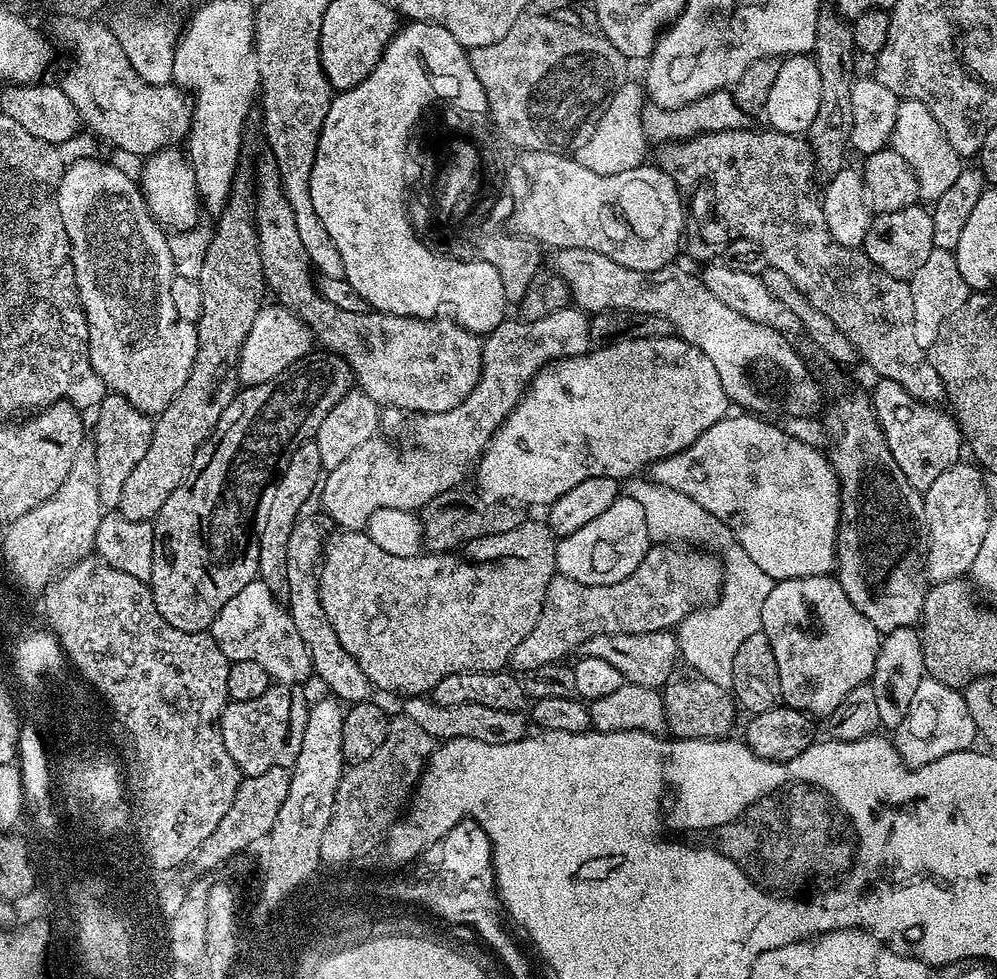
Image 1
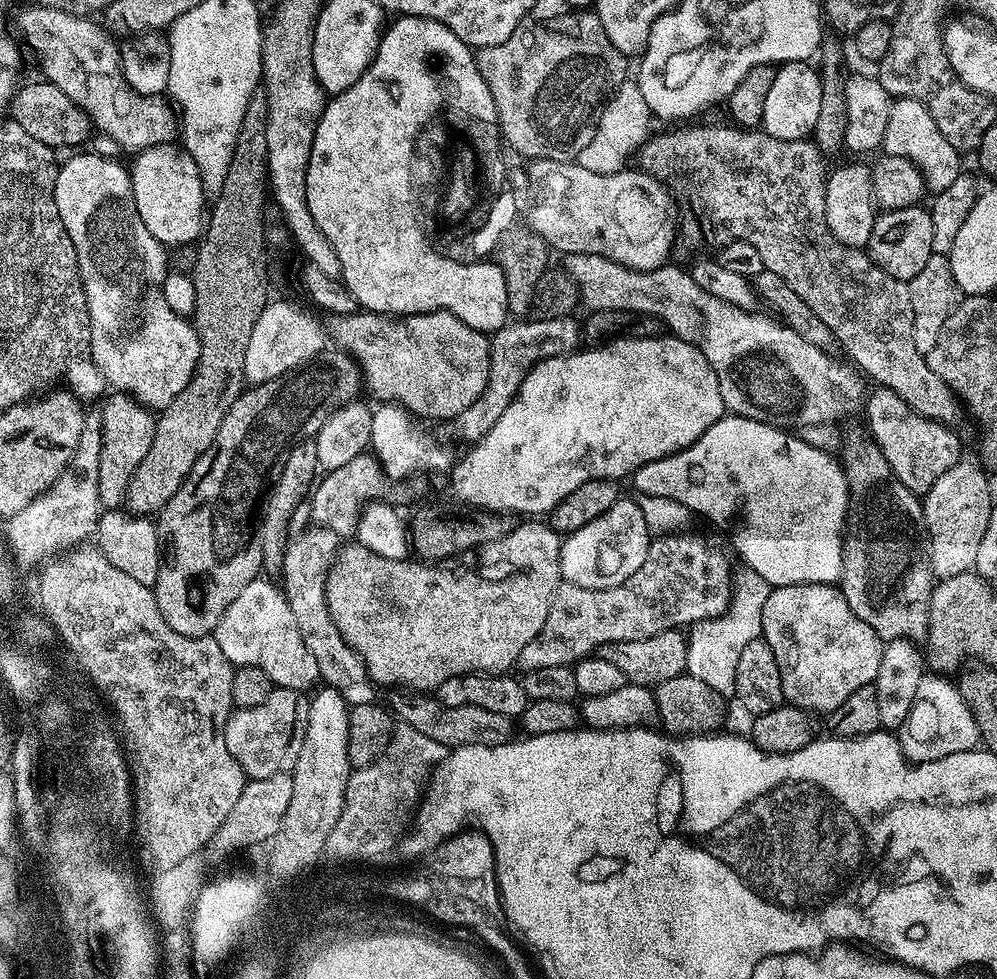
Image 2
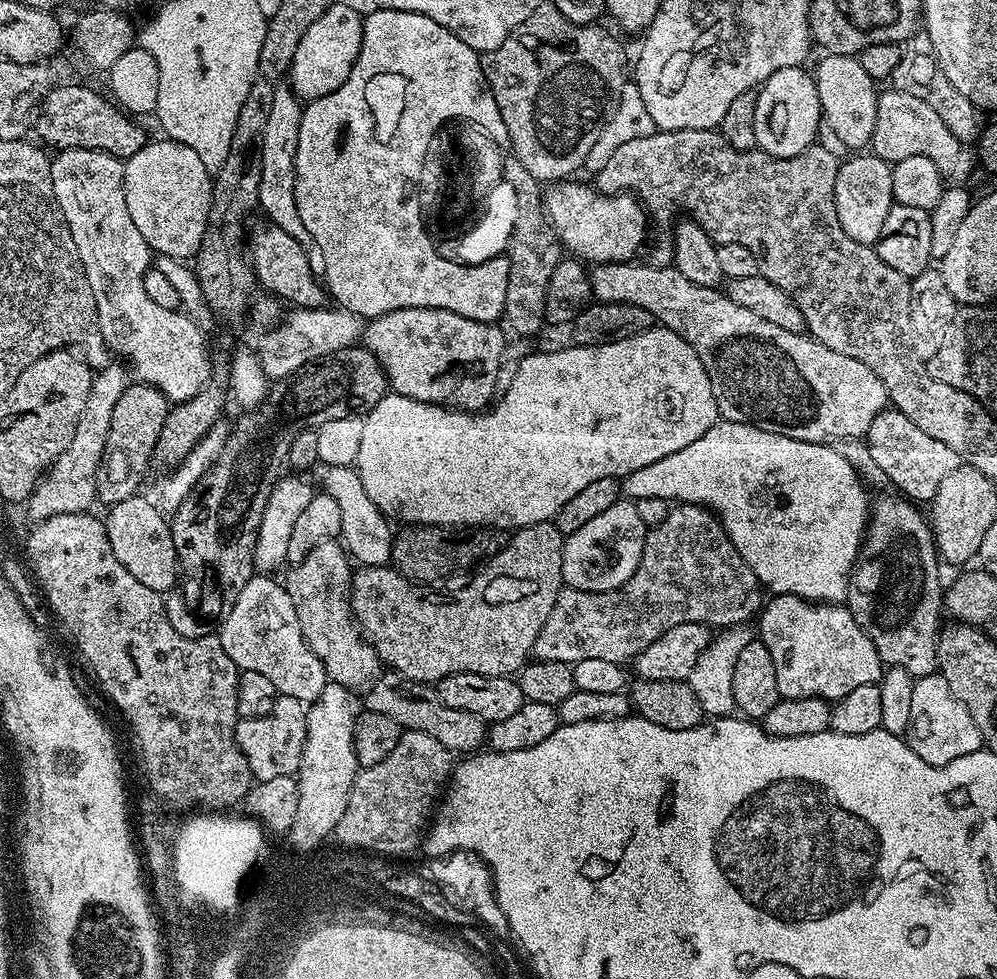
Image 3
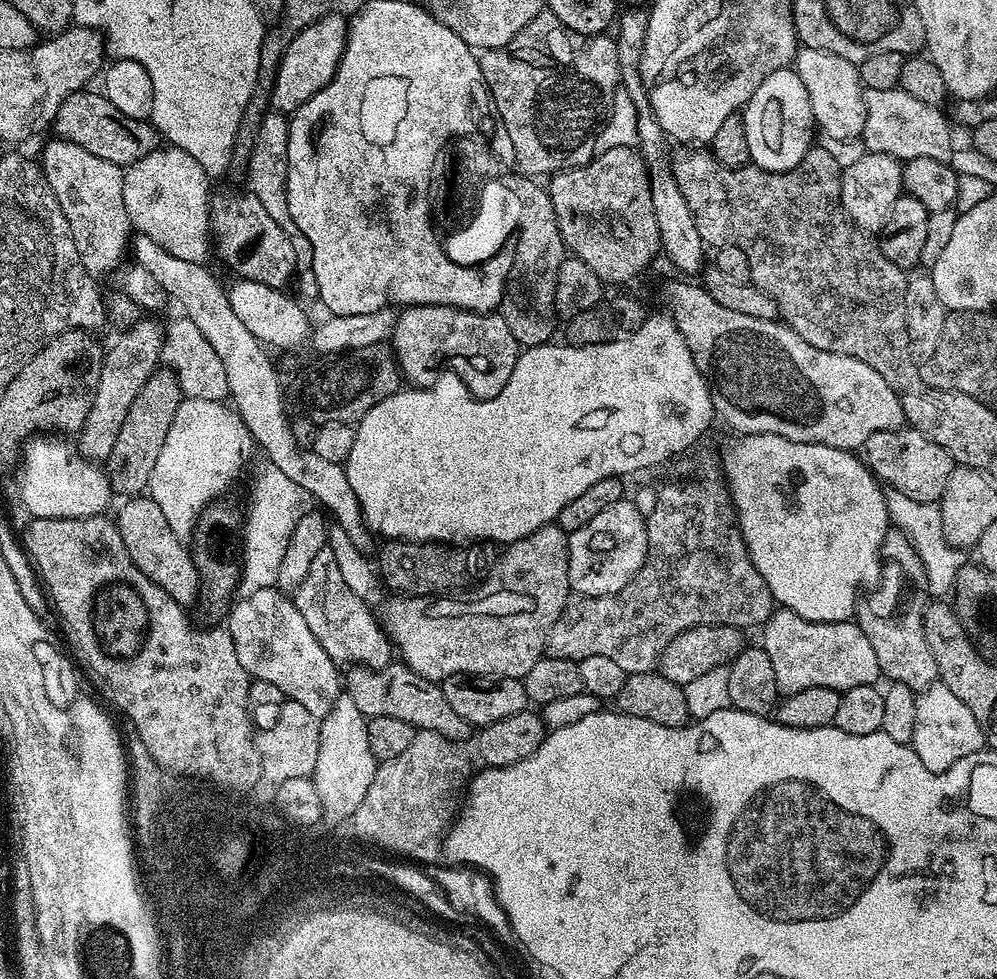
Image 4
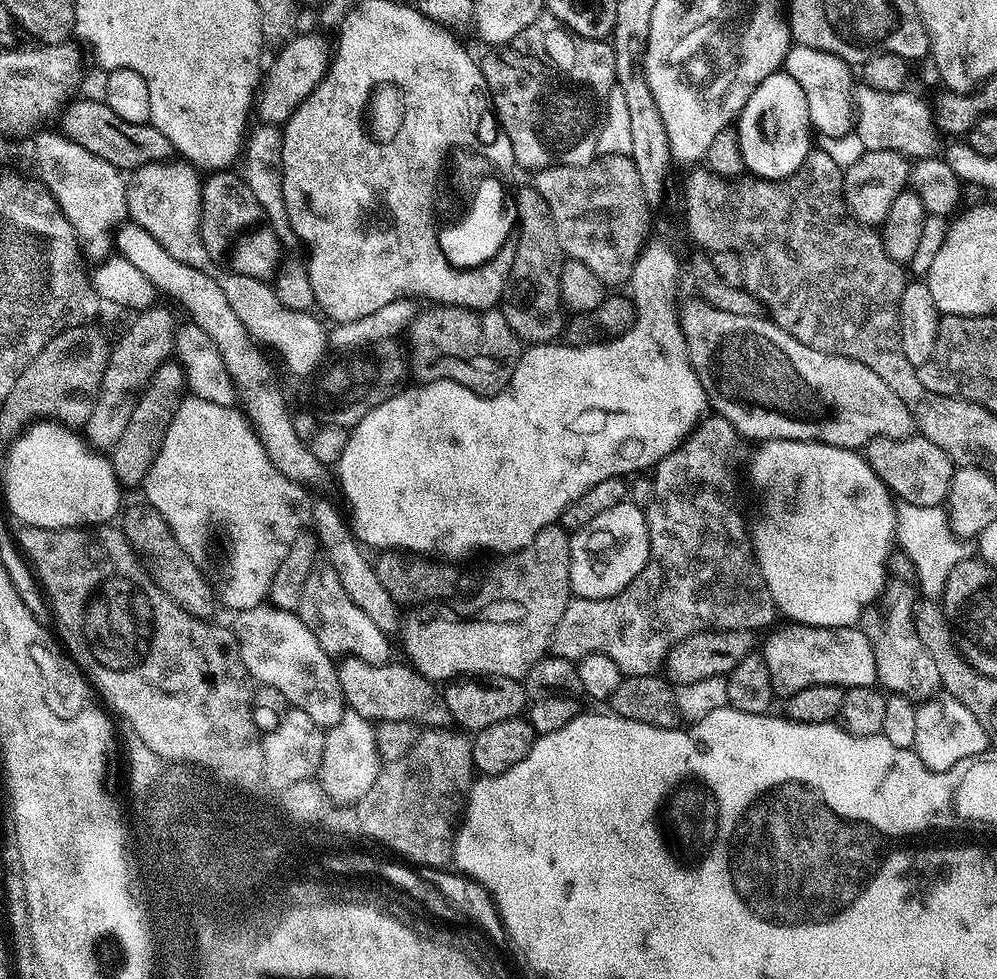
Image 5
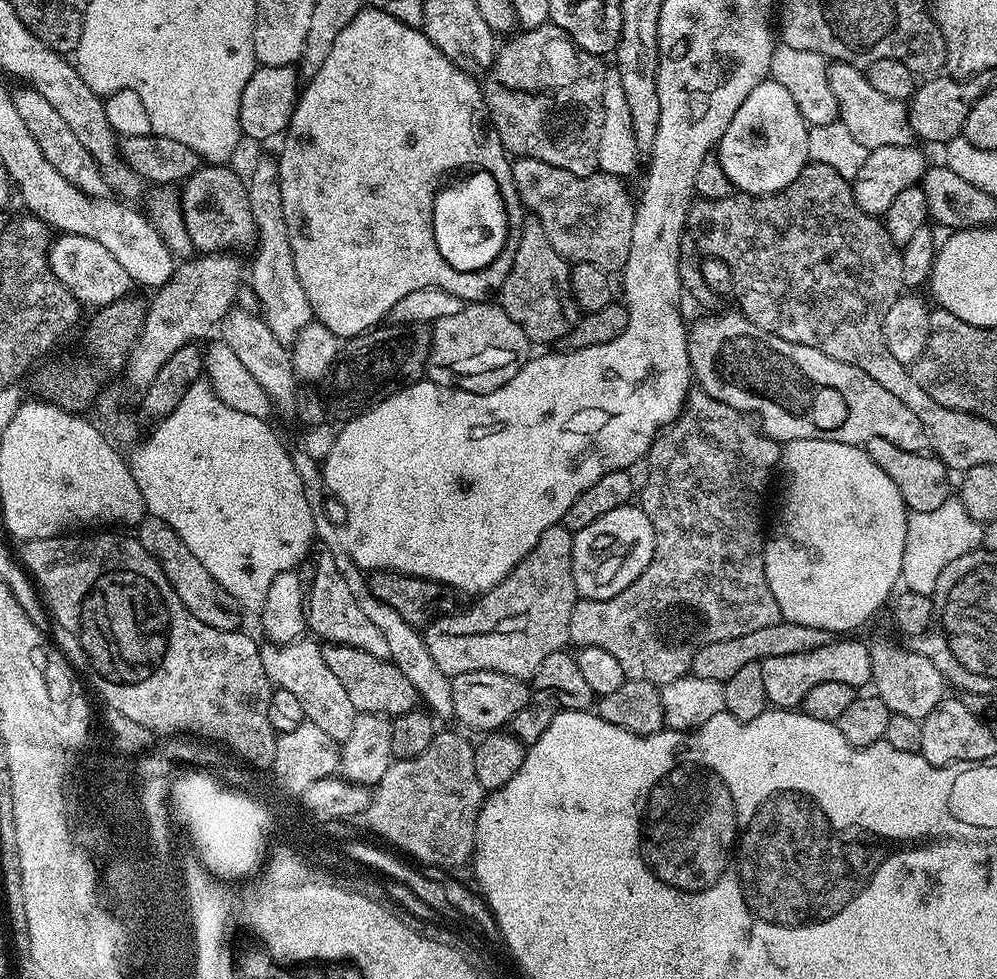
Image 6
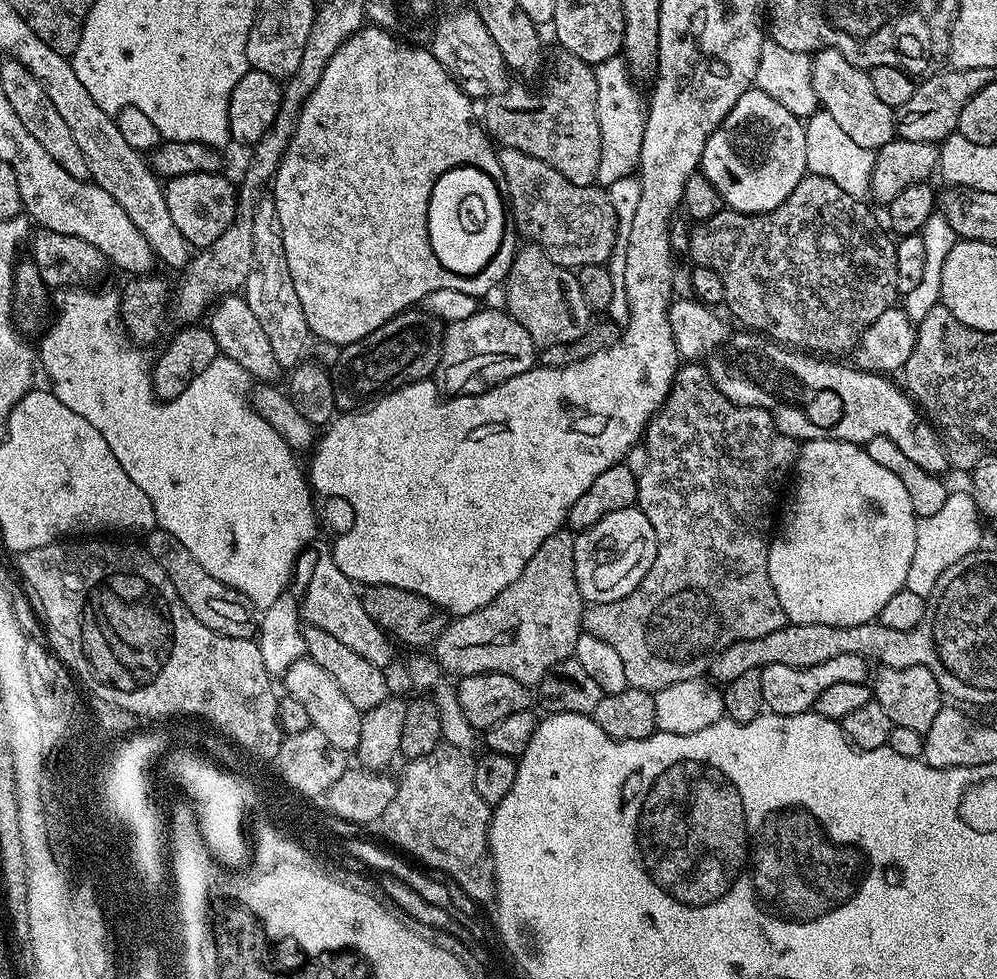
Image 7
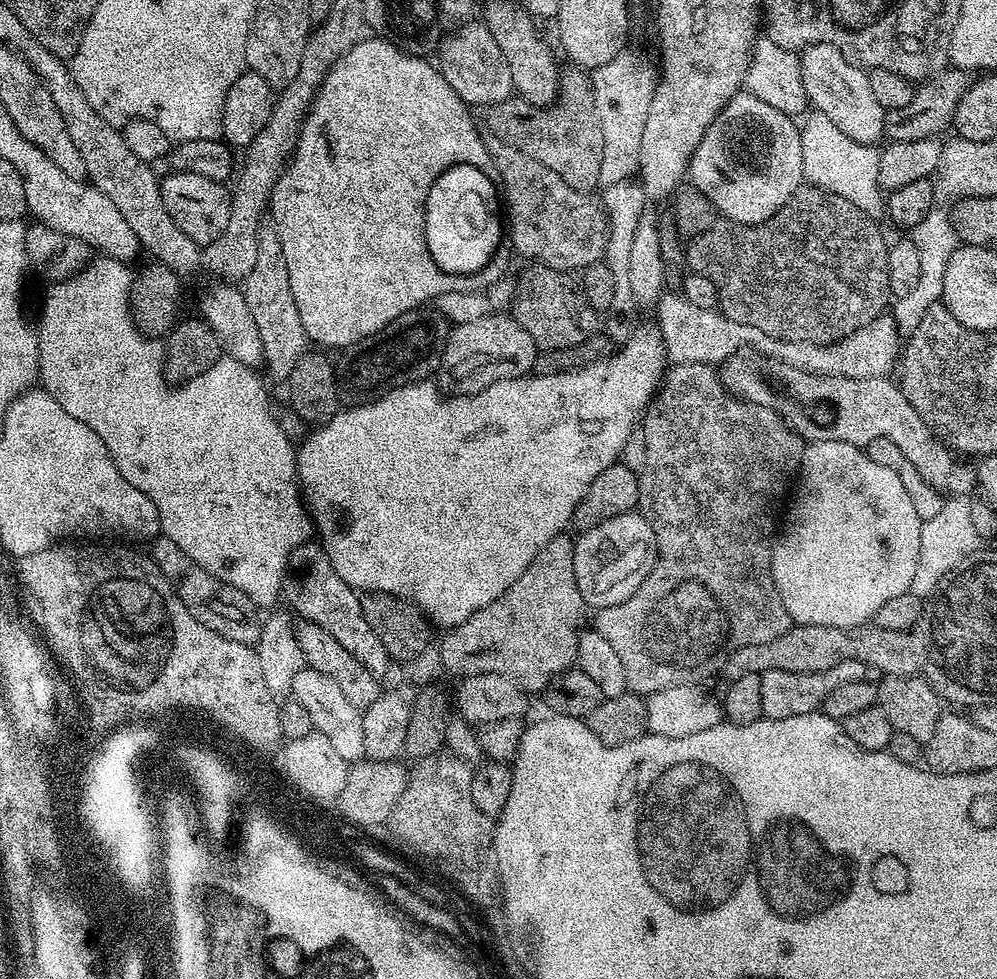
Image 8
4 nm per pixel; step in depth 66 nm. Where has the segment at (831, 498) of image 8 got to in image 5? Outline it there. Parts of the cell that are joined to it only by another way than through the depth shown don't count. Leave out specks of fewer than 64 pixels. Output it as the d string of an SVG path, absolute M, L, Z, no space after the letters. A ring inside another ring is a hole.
M766 440L759 445L760 448L756 452L756 456L752 462L750 462L750 468L752 464L752 480L756 483L756 488L760 491L760 496L764 499L764 517L761 518L757 524L754 524L753 533L753 543L756 549L756 561L760 567L760 573L762 578L766 582L766 586L770 590L770 594L774 598L776 603L776 611L781 617L789 616L787 619L789 621L795 622L797 624L808 624L811 628L851 628L863 617L866 609L876 600L876 595L884 588L884 567L888 564L888 555L891 554L892 548L894 550L894 541L896 540L896 507L894 503L894 497L891 492L889 492L883 481L880 480L878 474L874 474L874 470L870 465L868 465L867 460L864 459L863 455L859 451L850 448L835 448L829 444L817 444L815 440Z

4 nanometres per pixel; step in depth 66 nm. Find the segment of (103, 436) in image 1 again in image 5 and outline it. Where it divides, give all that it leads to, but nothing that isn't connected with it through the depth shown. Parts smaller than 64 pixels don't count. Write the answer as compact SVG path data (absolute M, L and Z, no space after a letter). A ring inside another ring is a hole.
M169 362L161 366L154 374L148 387L140 393L140 400L134 406L134 414L130 414L130 422L126 430L122 430L122 438L112 445L110 459L121 485L143 485L144 475L150 470L154 458L164 441L166 430L178 410L178 406L186 399L185 368L179 362Z

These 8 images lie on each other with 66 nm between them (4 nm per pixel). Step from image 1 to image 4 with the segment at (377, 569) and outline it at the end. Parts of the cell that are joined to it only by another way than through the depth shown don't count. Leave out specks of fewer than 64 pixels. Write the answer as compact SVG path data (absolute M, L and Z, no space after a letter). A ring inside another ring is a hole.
M556 523L544 524L534 534L526 538L516 540L507 545L497 555L496 563L487 569L488 571L488 593L481 600L444 600L448 598L429 598L427 596L410 596L407 594L389 595L389 600L384 604L384 616L382 615L382 627L385 636L388 637L393 649L398 653L399 659L407 664L414 674L433 682L442 682L451 676L505 676L515 680L523 680L526 674L530 674L530 669L534 667L534 662L538 662L540 657L545 655L548 635L558 622L562 610L568 605L570 599L570 589L568 586L568 538L566 533L559 528Z

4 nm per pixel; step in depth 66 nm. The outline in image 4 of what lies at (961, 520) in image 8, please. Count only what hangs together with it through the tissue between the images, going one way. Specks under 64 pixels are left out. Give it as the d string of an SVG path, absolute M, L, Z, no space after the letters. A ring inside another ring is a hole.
M883 483L883 501L886 502L888 517L891 523L907 534L909 540L916 548L919 560L926 570L927 593L934 598L944 598L953 591L956 583L958 570L966 563L965 553L950 546L946 542L945 532L942 530L941 510L937 503L917 502L914 498L909 498L902 491L894 486ZM934 595L934 596L932 596Z

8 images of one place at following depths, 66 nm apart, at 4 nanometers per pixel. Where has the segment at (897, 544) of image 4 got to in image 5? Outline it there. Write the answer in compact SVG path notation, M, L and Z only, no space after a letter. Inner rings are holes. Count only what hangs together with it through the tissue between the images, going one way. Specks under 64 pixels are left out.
M900 604L890 605L888 612L872 611L876 610L865 611L862 617L862 631L866 638L870 638L870 646L874 650L879 687L913 702L932 699L940 688L938 666L934 658L930 658L930 650L922 646L918 634L912 628L911 611Z

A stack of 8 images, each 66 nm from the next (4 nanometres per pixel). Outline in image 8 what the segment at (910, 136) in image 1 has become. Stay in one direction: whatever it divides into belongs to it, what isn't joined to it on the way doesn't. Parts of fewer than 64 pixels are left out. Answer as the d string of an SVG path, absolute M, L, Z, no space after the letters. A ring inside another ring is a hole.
M809 44L799 53L799 58L802 86L808 95L809 105L819 115L830 118L830 122L834 122L834 126L838 126L838 130L842 130L842 134L846 134L846 138L854 138L854 142L863 144L879 145L879 140L883 141L886 136L886 113L882 106L878 106L878 101L870 90L867 71L859 68L857 64L852 64L838 49L829 44Z

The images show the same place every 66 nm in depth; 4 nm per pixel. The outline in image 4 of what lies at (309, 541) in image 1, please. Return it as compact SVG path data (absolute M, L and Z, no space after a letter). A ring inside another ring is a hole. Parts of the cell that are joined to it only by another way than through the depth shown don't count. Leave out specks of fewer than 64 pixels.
M326 546L318 550L318 554L314 554L310 571L306 573L306 578L302 578L302 586L296 588L294 603L298 614L306 618L310 634L318 638L318 646L322 646L322 650L326 650L326 654L330 654L337 665L384 668L393 663L394 649L384 634L381 621L377 617L375 620L371 610L367 608L369 605L346 586L329 547Z

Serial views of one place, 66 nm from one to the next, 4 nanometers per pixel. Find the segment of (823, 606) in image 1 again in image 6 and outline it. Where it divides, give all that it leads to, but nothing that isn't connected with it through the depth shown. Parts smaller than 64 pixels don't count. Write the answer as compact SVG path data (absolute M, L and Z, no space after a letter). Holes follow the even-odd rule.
M832 638L809 652L759 661L769 705L776 710L799 709L806 690L822 682L846 682L846 686L863 689L863 684L867 685L872 678L872 650L867 643L852 639L856 638Z

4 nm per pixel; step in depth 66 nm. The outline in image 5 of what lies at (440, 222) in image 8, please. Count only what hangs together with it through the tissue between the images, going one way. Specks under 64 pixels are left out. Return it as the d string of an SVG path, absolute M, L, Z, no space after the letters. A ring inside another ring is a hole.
M486 177L479 184L469 201L466 214L460 220L439 231L440 248L447 260L457 268L475 268L487 264L515 229L515 201L507 196L501 182L494 178Z

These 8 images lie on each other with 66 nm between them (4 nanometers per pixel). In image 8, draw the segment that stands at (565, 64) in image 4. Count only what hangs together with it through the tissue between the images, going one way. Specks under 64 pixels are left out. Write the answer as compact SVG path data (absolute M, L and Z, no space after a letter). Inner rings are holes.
M565 71L560 77L560 91L555 104L542 109L523 102L505 102L495 105L488 116L491 135L502 142L522 150L534 162L542 162L566 186L591 193L592 187L600 184L602 170L602 130L596 121L592 81L583 71ZM584 75L584 76L583 76Z

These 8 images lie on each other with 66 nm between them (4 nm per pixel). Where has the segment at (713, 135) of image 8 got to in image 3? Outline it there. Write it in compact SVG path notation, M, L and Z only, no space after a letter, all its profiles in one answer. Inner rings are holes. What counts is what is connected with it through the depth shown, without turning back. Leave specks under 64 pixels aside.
M803 67L783 68L760 85L756 92L756 109L754 110L754 138L756 148L759 151L777 156L778 158L790 158L802 154L811 144L817 143L816 131L822 128L822 113L818 102L818 90L816 89L816 78L811 71L804 72Z

